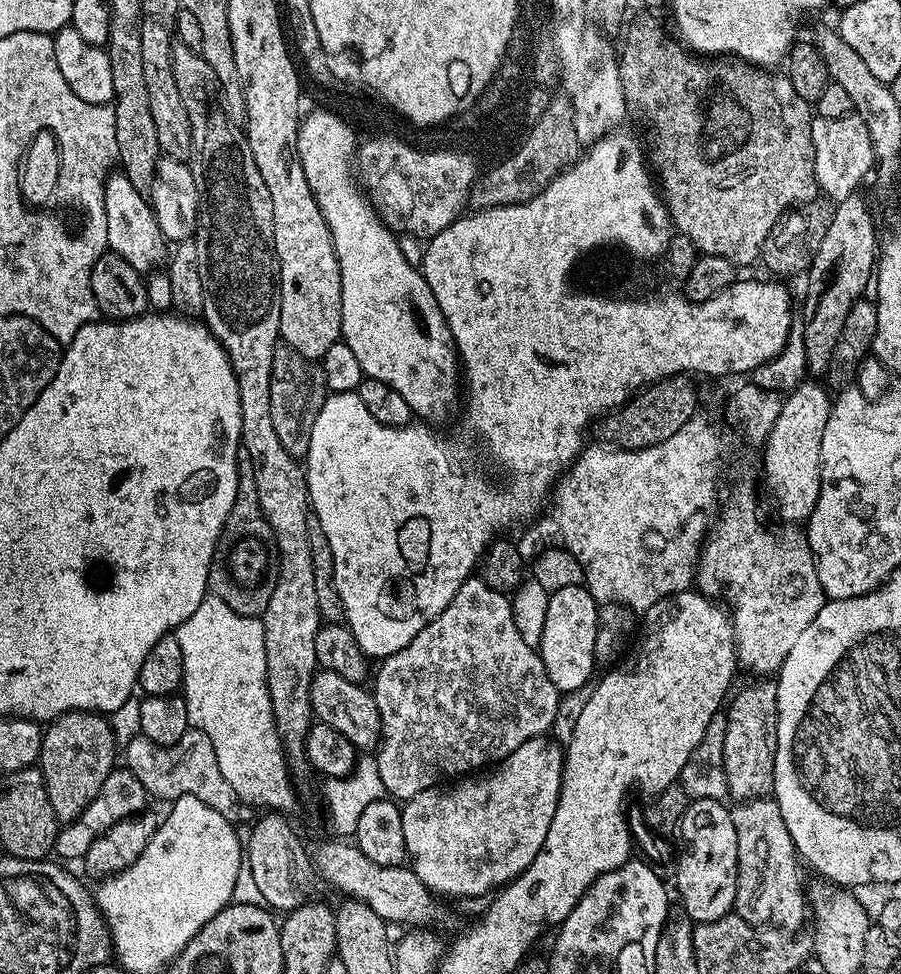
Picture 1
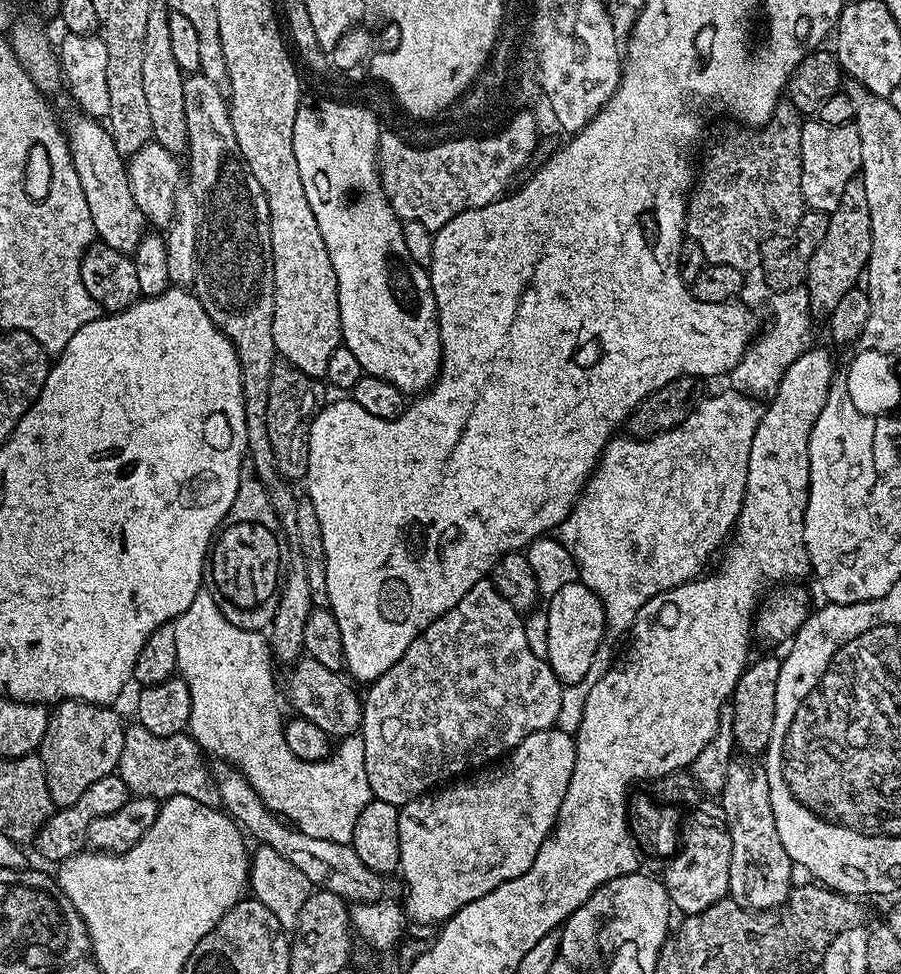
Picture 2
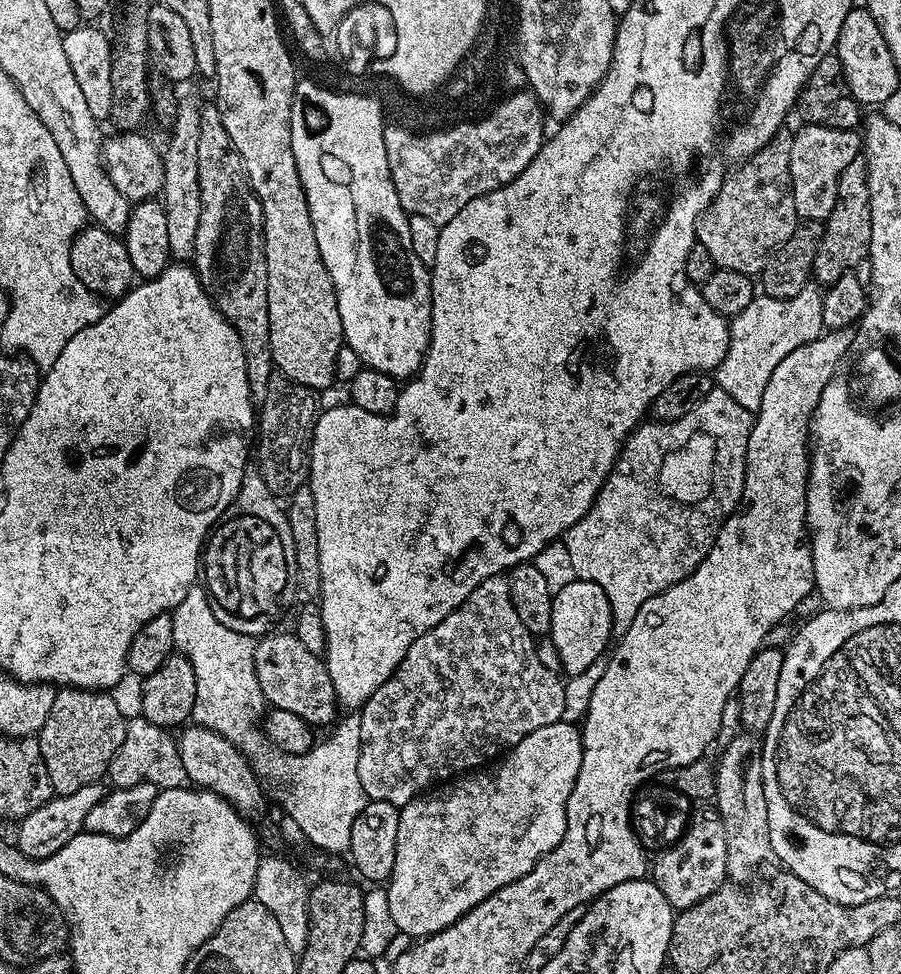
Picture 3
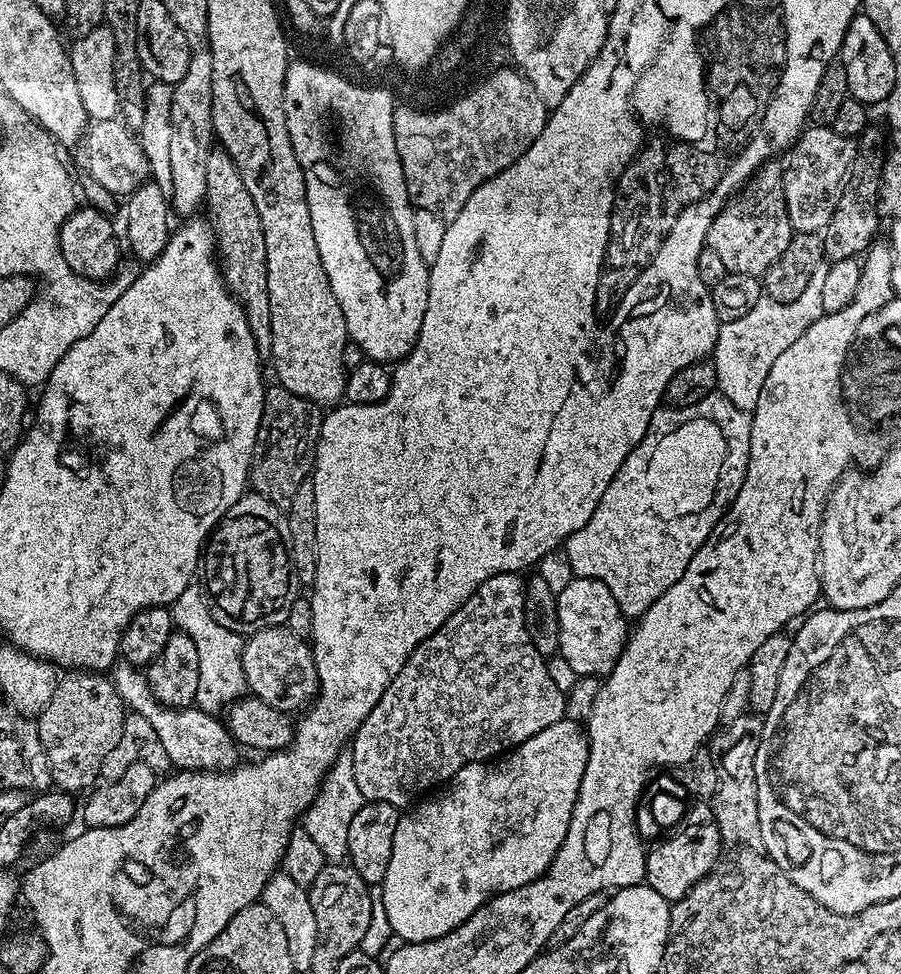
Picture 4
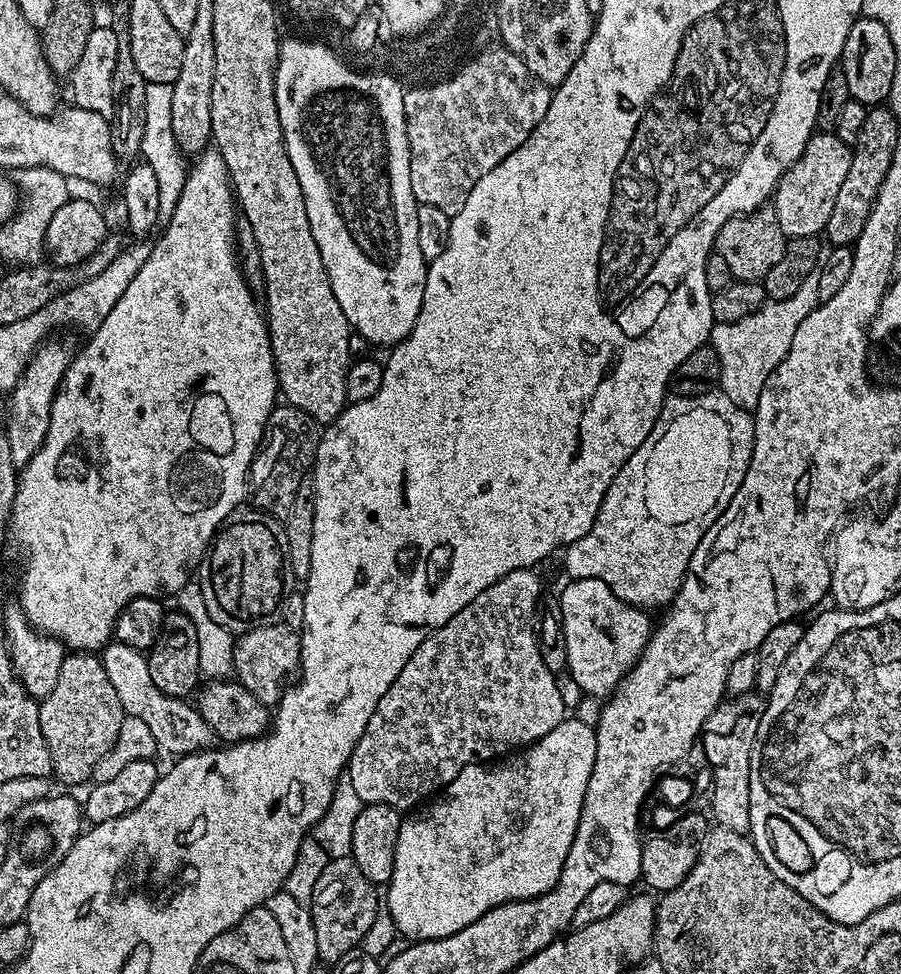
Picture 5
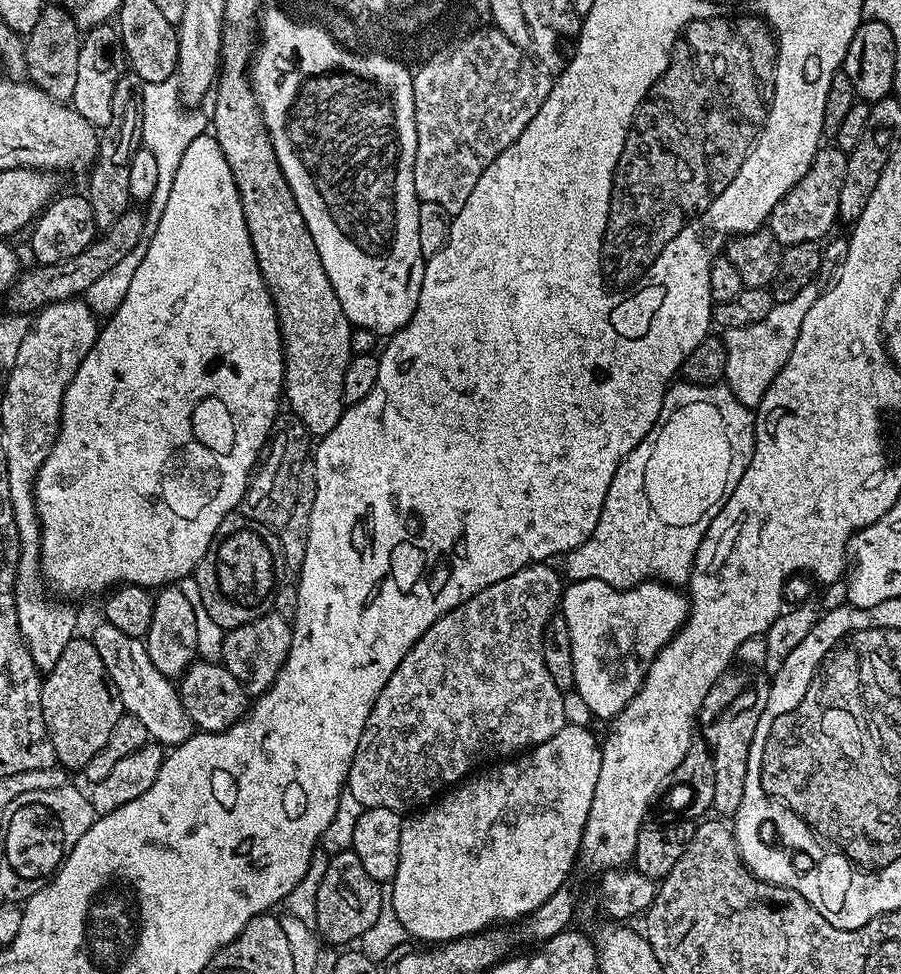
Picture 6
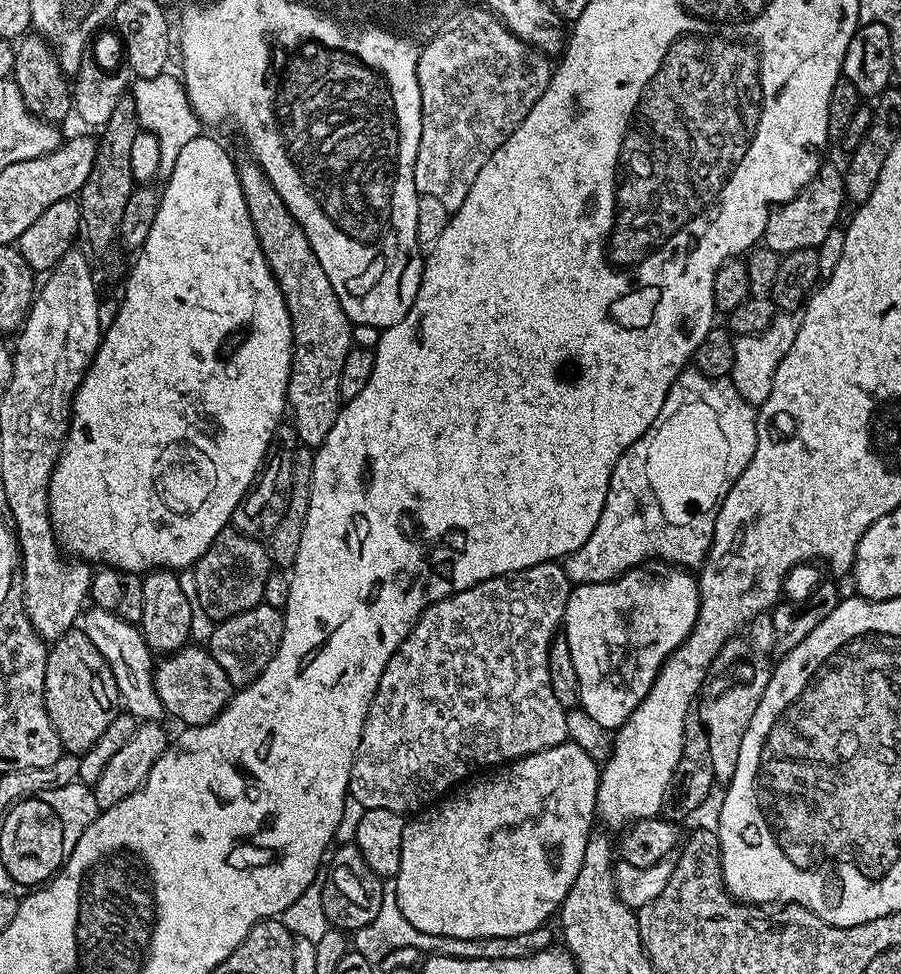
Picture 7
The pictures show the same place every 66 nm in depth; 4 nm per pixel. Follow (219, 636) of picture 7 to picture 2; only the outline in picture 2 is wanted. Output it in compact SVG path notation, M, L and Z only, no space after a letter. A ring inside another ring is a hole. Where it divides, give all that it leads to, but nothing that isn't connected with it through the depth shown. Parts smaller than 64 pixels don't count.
M307 656L298 660L291 668L293 670L286 682L286 692L296 716L314 722L318 730L322 730L331 738L354 736L361 731L364 705L361 697L356 697L355 690L351 688L353 685L340 672L330 670Z

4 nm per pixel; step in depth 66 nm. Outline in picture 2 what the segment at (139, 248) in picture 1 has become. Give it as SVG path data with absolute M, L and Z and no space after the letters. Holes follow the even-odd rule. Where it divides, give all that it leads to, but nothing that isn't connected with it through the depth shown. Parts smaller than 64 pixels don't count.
M72 110L68 116L68 128L66 124L66 135L74 170L78 170L78 182L82 182L82 192L86 194L86 204L90 206L99 243L132 254L145 236L146 221L128 185L126 160L114 146L112 133L99 119Z

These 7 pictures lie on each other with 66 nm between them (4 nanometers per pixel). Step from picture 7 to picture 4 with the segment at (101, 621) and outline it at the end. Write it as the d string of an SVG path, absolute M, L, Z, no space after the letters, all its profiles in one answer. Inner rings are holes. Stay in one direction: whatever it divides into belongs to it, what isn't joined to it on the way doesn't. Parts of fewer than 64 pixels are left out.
M120 662L111 669L110 679L118 690L119 697L122 698L127 709L131 712L141 714L153 727L158 740L165 747L166 756L169 763L179 771L229 771L235 769L239 763L239 747L231 734L228 732L227 725L213 713L204 712L193 706L191 708L170 708L164 707L156 702L153 692L148 685L148 677L141 669L134 667L133 664Z

